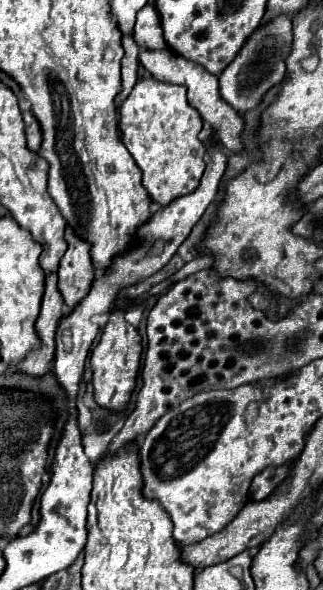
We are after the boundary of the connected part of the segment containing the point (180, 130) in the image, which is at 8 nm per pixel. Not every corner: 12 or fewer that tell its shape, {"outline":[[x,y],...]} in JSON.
{"outline":[[138,81],[122,143],[160,207],[198,187],[206,147],[186,87]]}

